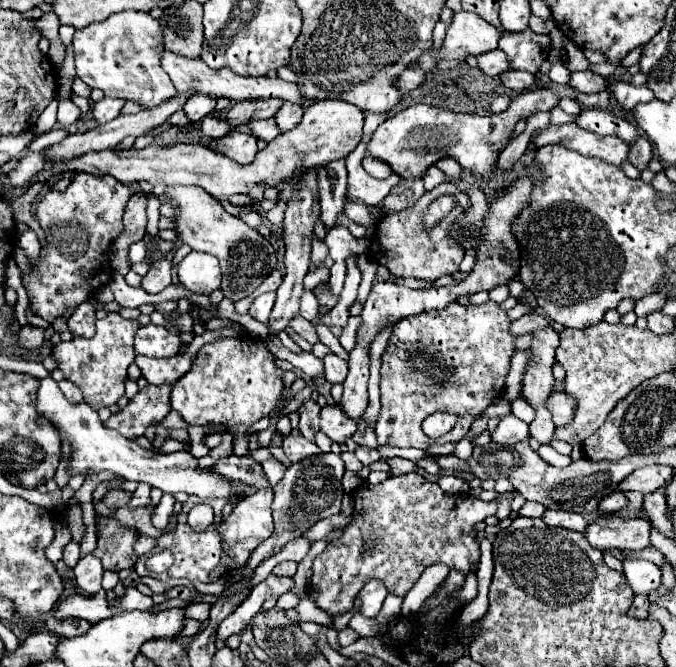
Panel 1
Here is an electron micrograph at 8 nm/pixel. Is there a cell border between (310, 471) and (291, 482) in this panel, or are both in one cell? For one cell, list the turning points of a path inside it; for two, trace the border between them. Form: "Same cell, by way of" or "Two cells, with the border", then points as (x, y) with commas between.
Same cell, by way of (291, 477)

